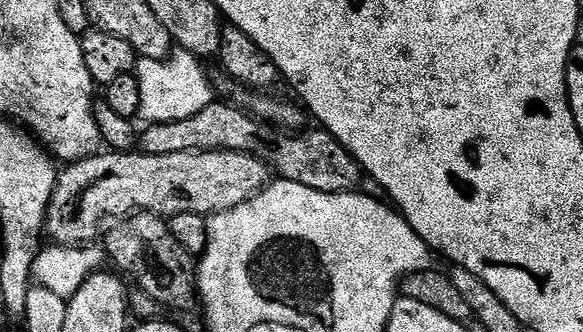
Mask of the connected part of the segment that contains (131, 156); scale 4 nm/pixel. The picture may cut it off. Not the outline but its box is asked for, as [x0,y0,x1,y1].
[45,149,268,247]

